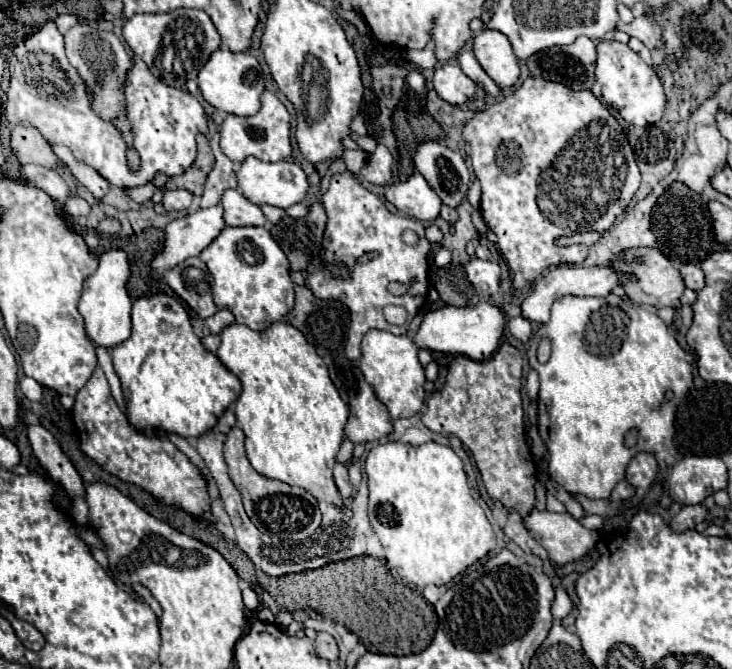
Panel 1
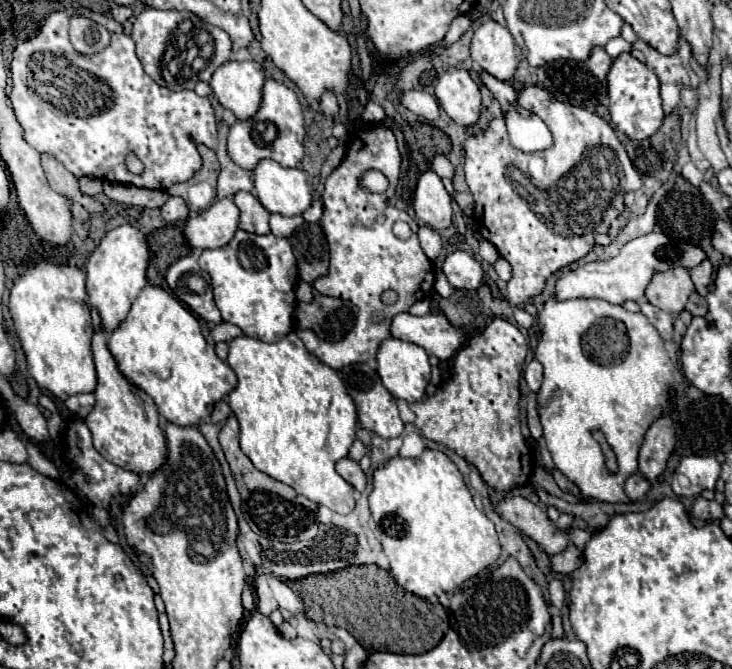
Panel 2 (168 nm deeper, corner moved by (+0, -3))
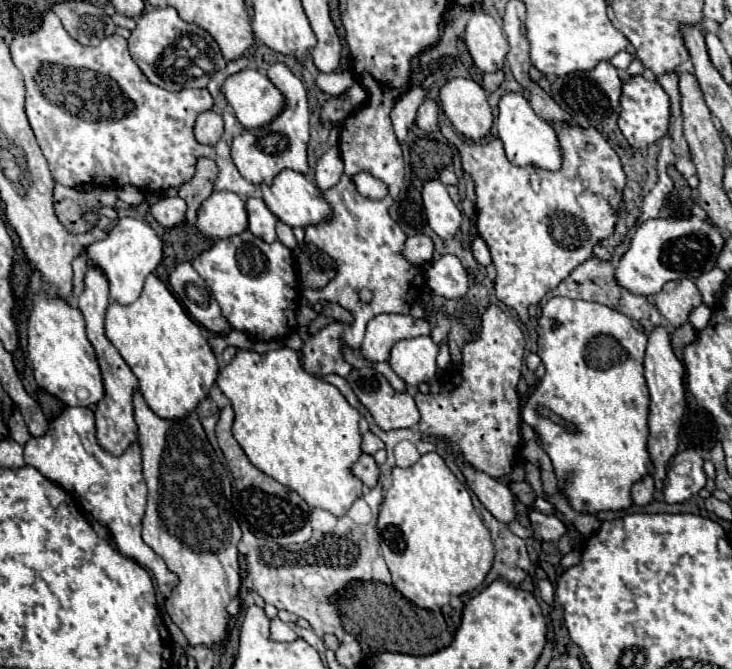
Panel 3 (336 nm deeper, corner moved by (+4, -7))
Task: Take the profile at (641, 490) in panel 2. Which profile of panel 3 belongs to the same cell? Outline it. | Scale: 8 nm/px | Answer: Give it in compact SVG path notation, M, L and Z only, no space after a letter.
M647 474L643 476L639 482L633 484L633 490L631 490L631 496L633 496L633 502L639 504L639 506L645 506L653 500L653 492L655 492L655 484L653 484L653 476Z

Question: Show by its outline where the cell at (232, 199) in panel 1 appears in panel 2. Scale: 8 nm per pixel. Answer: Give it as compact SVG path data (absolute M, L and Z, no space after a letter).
M237 192L233 196L233 202L237 204L241 212L239 228L245 232L255 232L255 234L269 234L269 212L261 206L261 202L249 194L249 192Z

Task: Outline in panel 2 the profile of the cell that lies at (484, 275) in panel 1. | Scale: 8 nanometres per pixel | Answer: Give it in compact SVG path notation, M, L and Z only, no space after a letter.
M453 252L451 256L445 258L443 268L441 268L453 288L467 288L467 290L477 290L483 284L483 268L481 264L467 252Z

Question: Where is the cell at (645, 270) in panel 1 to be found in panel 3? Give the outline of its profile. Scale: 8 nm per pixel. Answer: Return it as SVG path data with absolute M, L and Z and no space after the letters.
M683 278L665 284L665 288L655 296L655 304L659 312L667 318L667 322L673 328L679 328L687 322L691 310L703 304L703 300L697 286L691 280Z

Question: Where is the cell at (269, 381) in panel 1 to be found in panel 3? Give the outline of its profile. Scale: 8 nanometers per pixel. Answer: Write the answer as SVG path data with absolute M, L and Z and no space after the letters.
M287 346L265 354L239 350L233 362L219 372L217 384L231 400L235 410L233 436L247 458L267 476L297 492L311 508L323 508L335 516L345 516L363 488L363 482L351 472L351 466L361 456L361 432L357 428L361 414L345 400L345 396L333 384L305 372L297 352Z

